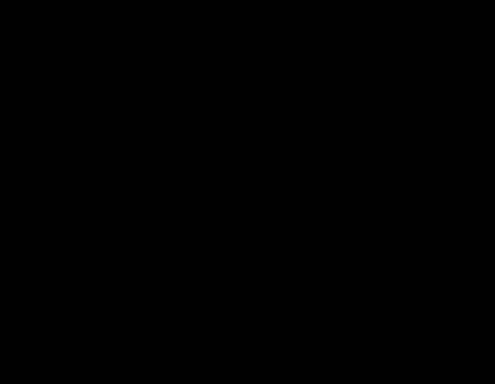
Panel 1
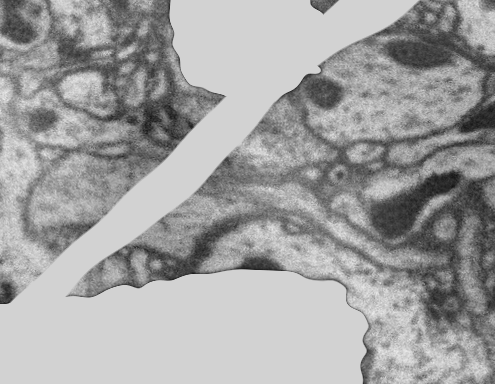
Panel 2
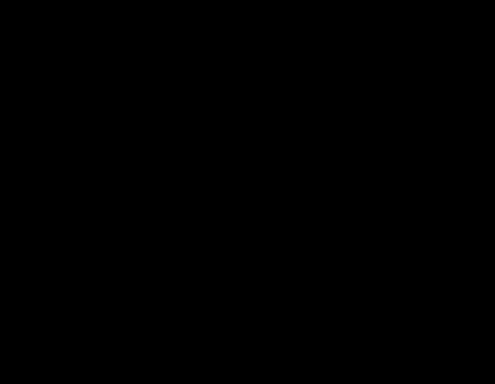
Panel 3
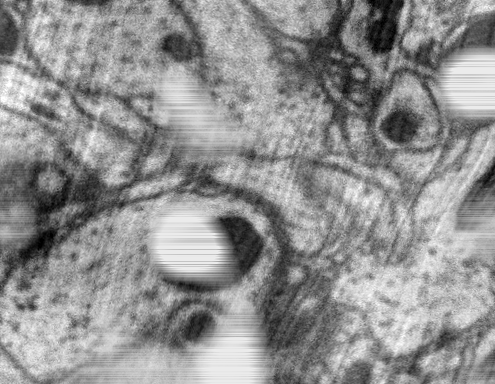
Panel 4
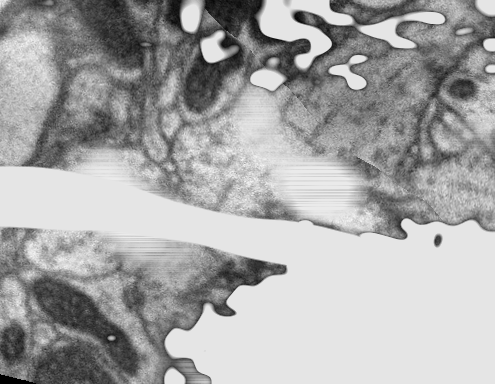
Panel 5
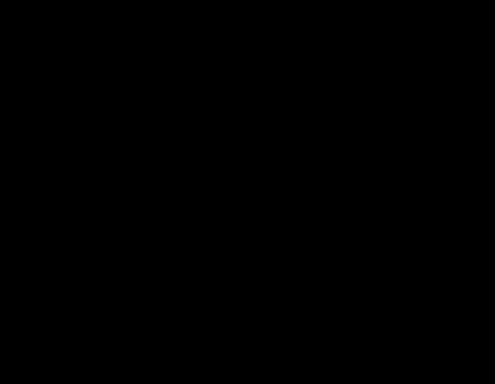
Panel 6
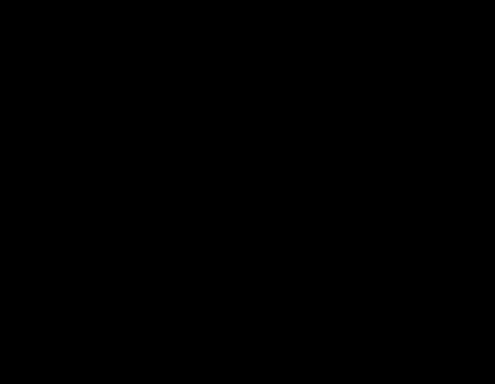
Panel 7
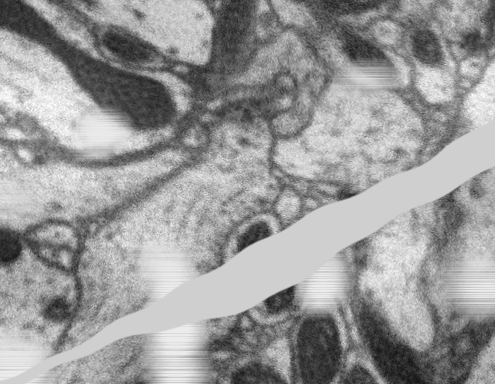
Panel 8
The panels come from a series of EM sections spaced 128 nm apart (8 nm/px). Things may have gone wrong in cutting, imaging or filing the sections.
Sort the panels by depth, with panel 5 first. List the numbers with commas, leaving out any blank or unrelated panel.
5, 8, 4, 2

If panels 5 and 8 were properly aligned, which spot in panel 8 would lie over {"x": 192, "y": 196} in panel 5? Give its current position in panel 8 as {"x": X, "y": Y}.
{"x": 261, "y": 148}

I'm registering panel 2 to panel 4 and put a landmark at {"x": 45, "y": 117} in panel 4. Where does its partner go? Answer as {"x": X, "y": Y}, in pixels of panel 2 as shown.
{"x": 452, "y": 180}

